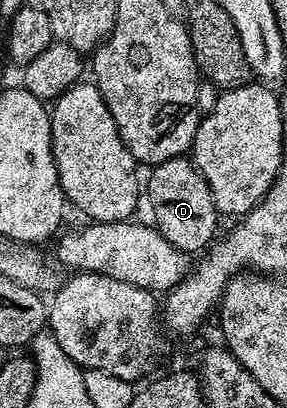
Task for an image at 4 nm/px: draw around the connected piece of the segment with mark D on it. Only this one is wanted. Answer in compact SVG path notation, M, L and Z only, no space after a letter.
M187 156L174 158L152 165L150 170L151 175L145 178L145 198L146 201L147 198L151 201L151 210L155 213L155 219L153 219L155 229L161 232L161 236L165 236L165 240L169 240L169 244L173 244L173 248L182 250L188 256L195 256L206 251L216 237L215 225L221 221L221 215L213 204L213 192L209 192L209 184L205 184L194 161Z

